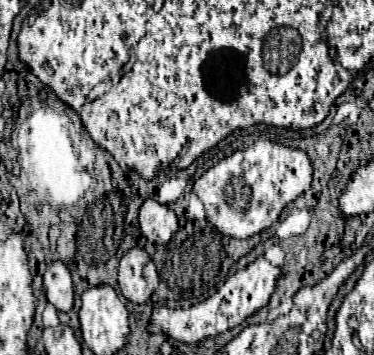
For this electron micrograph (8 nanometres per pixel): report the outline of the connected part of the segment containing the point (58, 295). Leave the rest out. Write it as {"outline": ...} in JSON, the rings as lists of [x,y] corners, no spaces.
{"outline":[[[54,261],[44,271],[44,293],[48,303],[52,303],[58,311],[70,311],[74,305],[74,289],[70,271],[62,261]]]}

